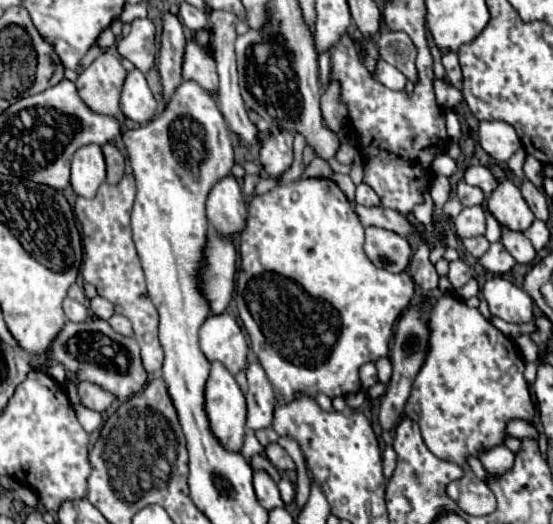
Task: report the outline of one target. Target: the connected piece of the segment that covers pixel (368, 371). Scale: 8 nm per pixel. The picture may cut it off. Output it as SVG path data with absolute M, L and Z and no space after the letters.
M366 363L362 369L360 369L360 379L362 379L362 387L368 389L372 385L378 383L378 377L376 377L376 367L372 363Z

